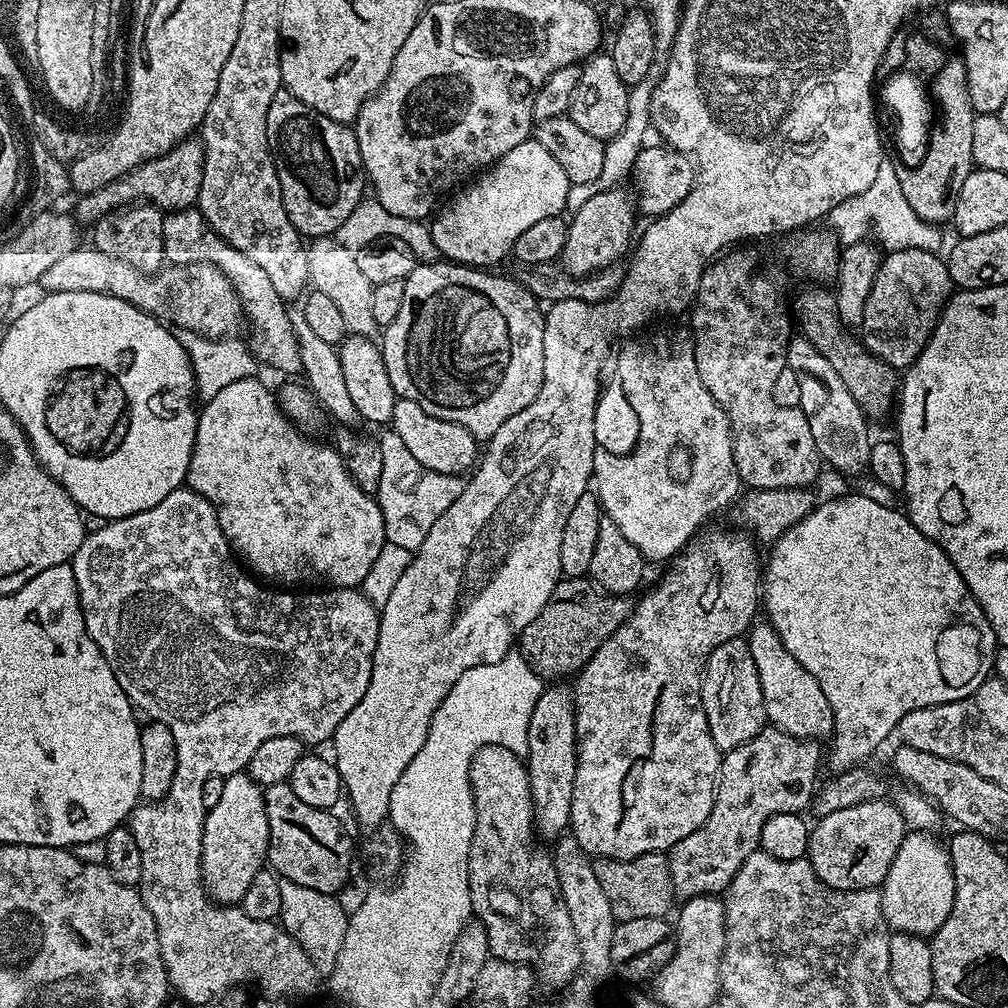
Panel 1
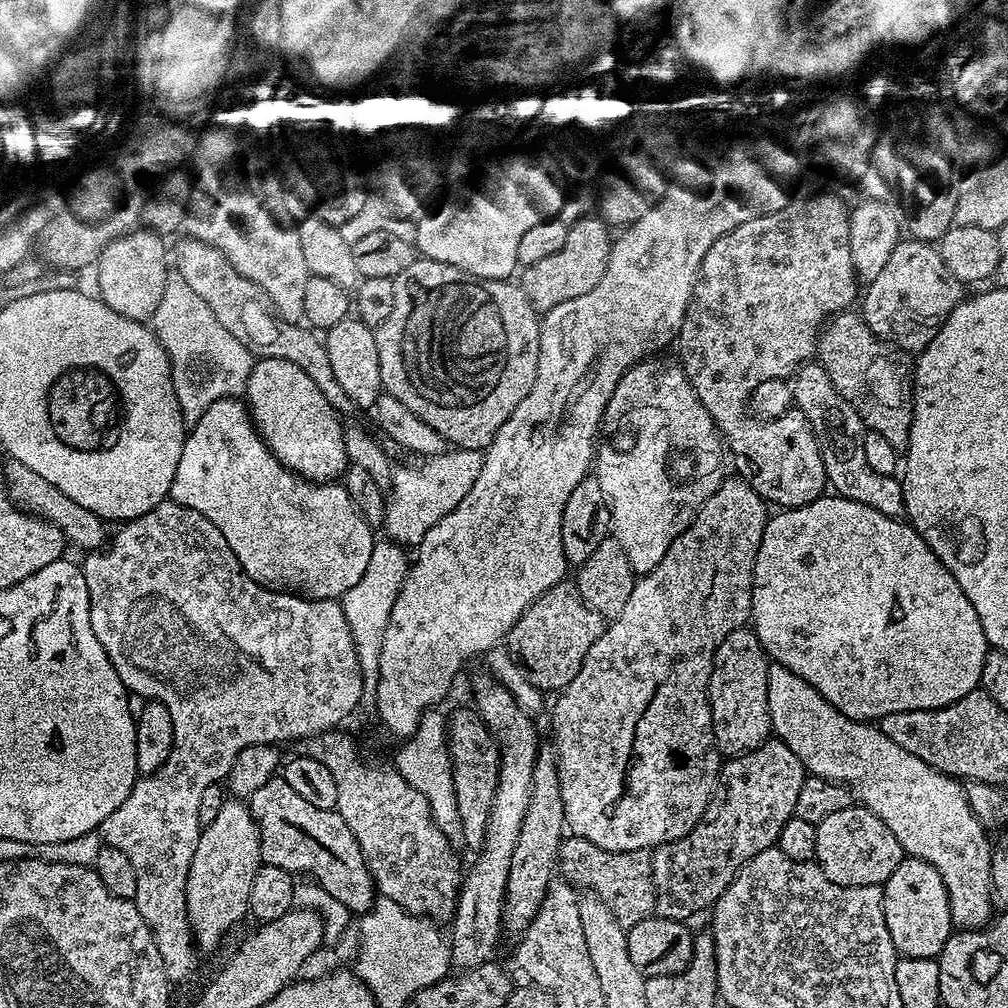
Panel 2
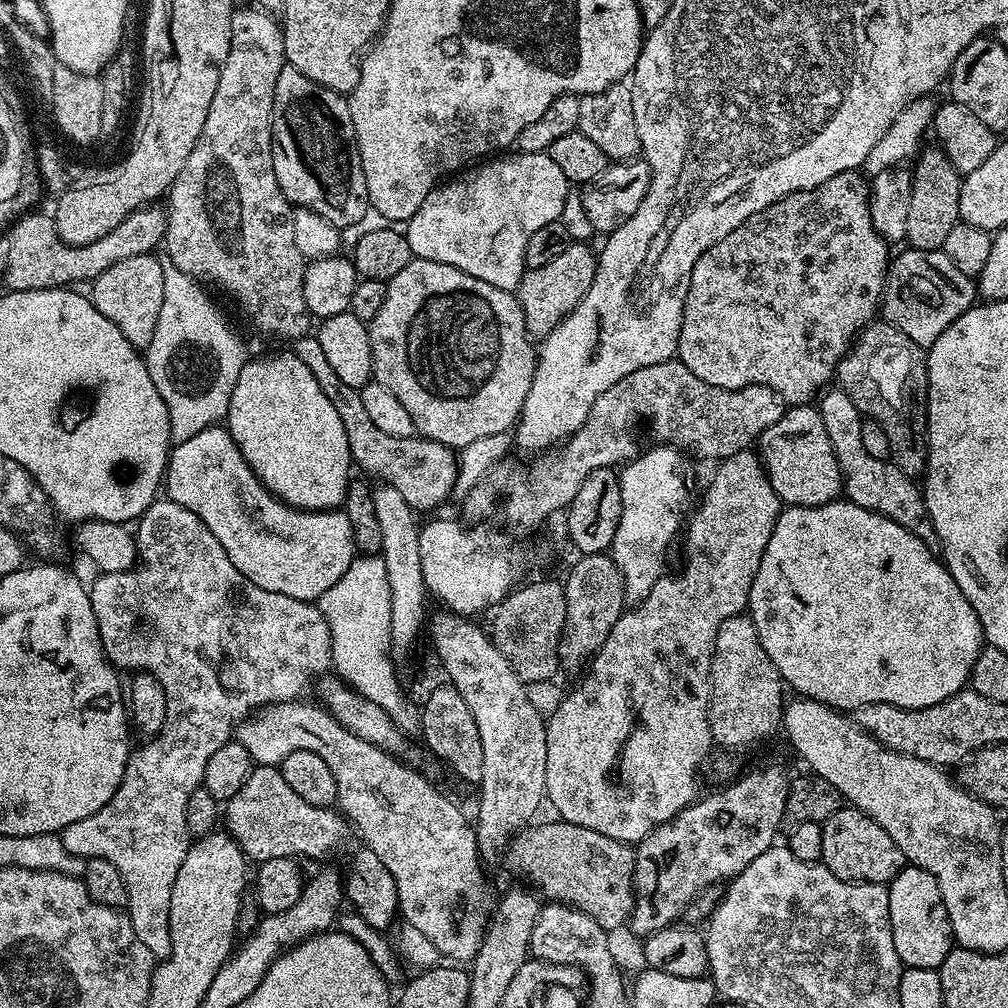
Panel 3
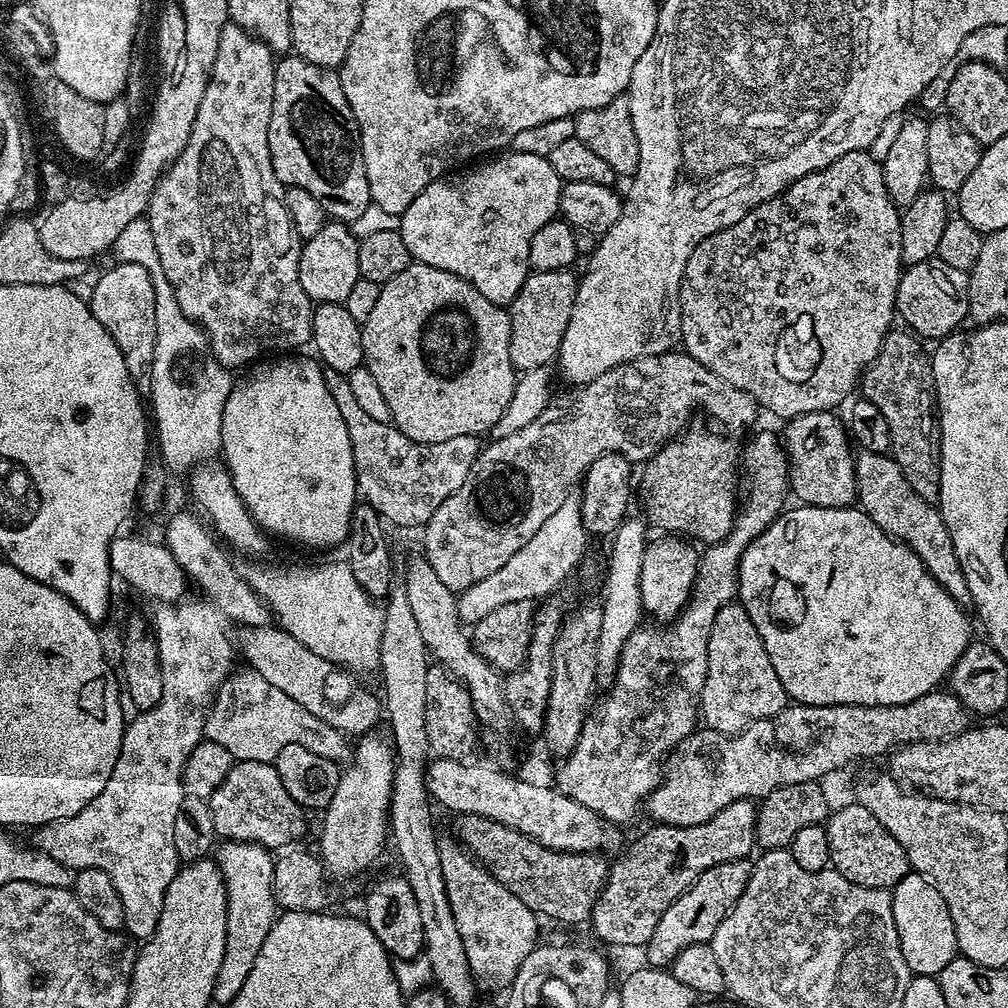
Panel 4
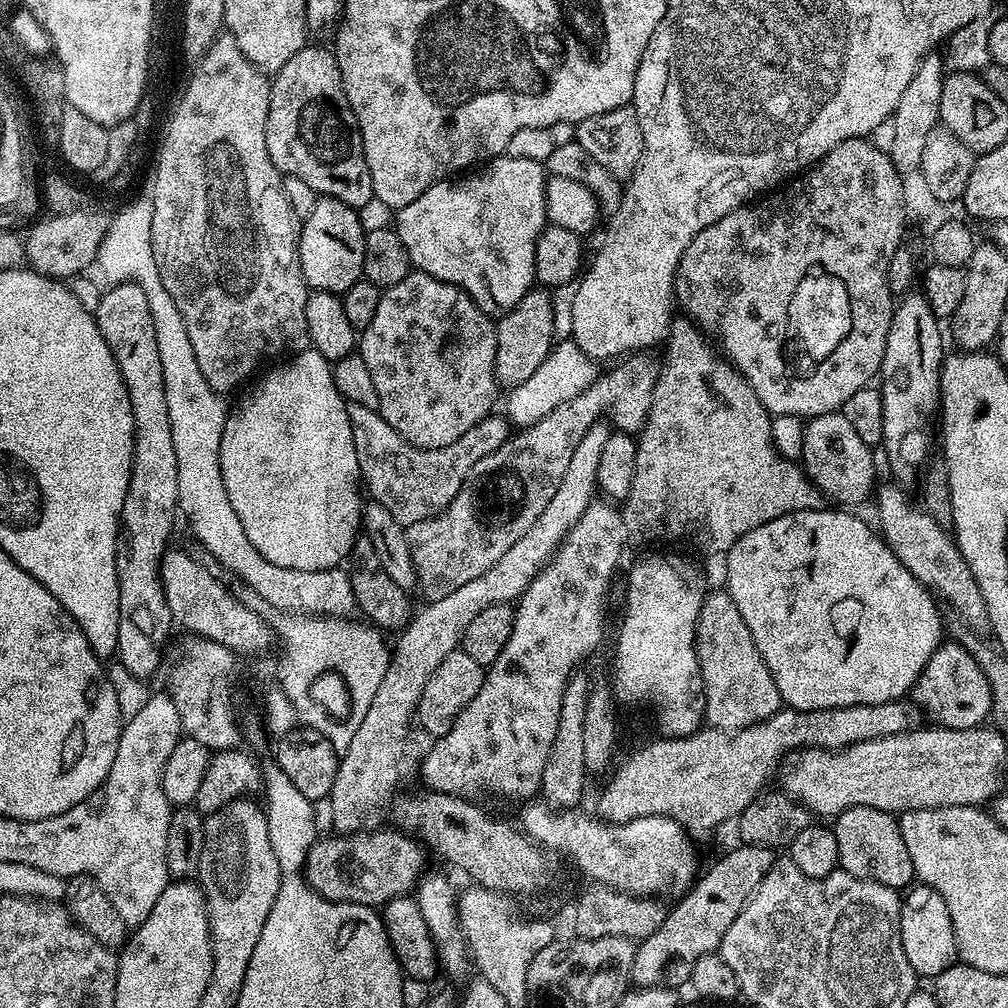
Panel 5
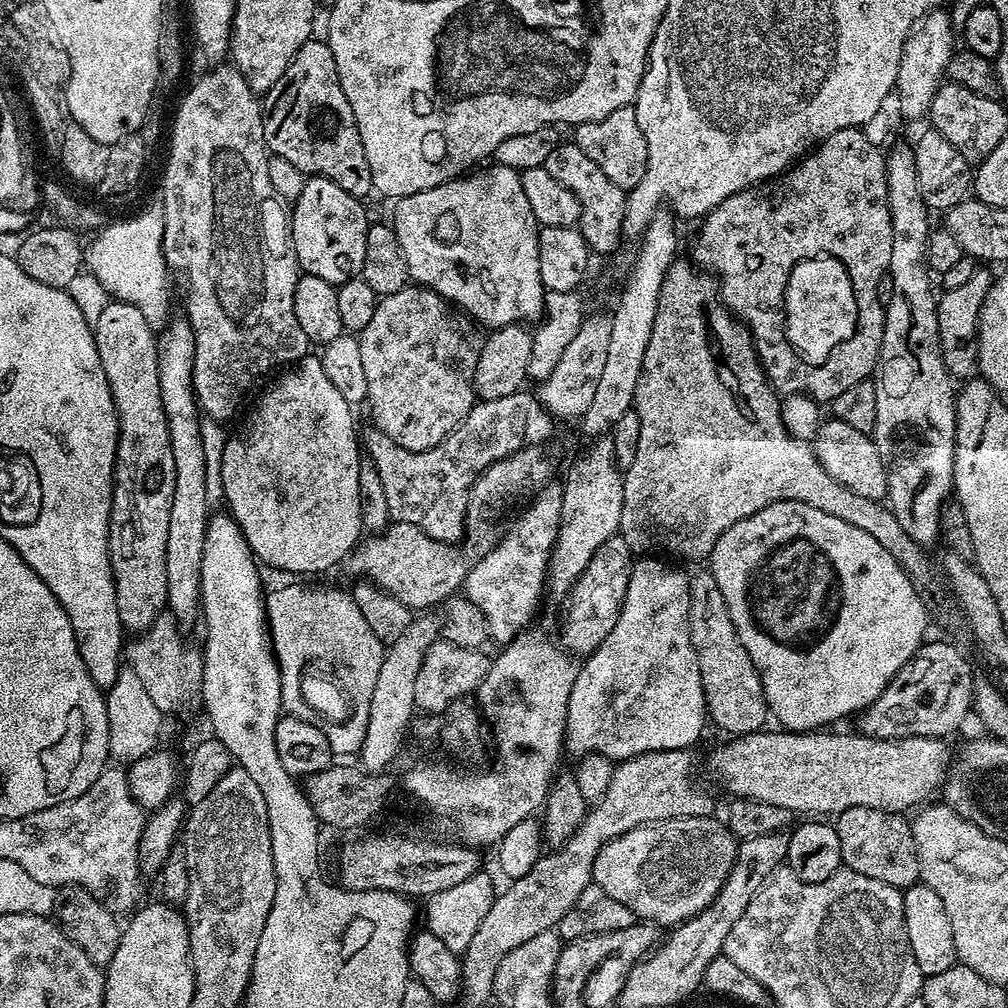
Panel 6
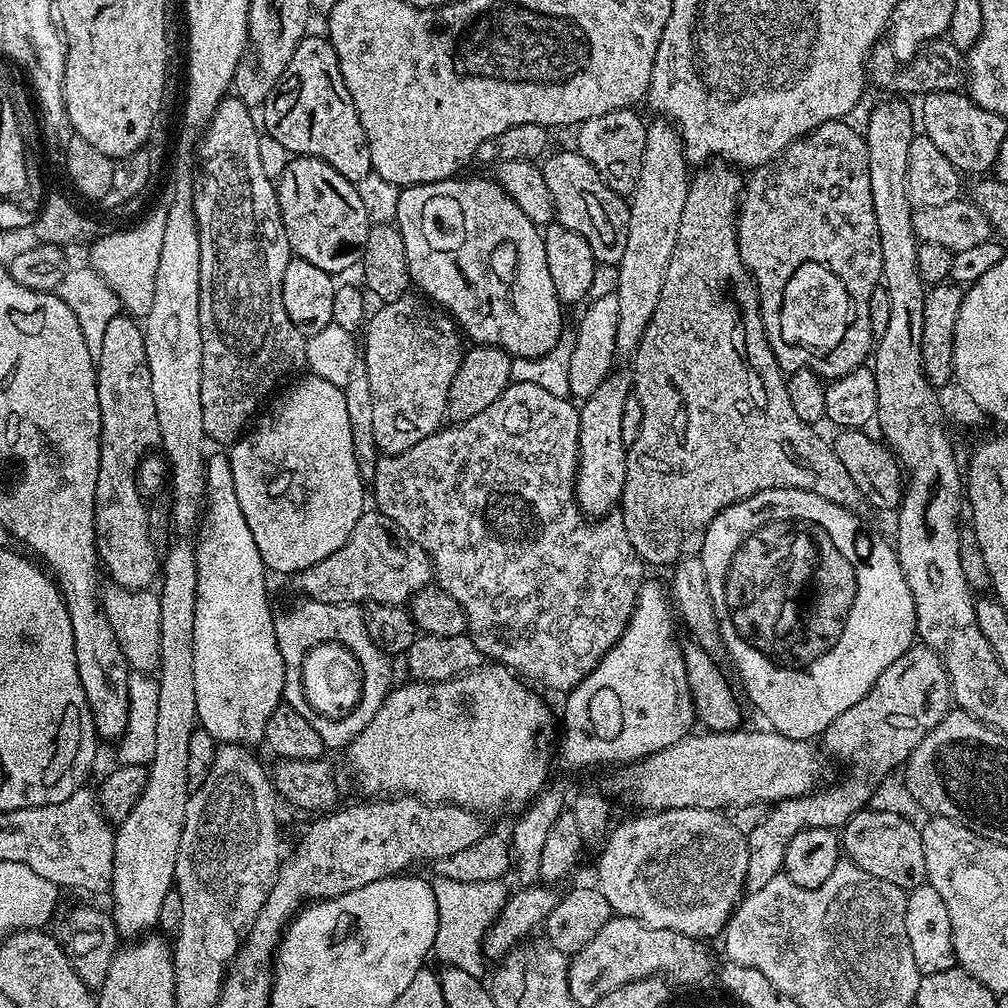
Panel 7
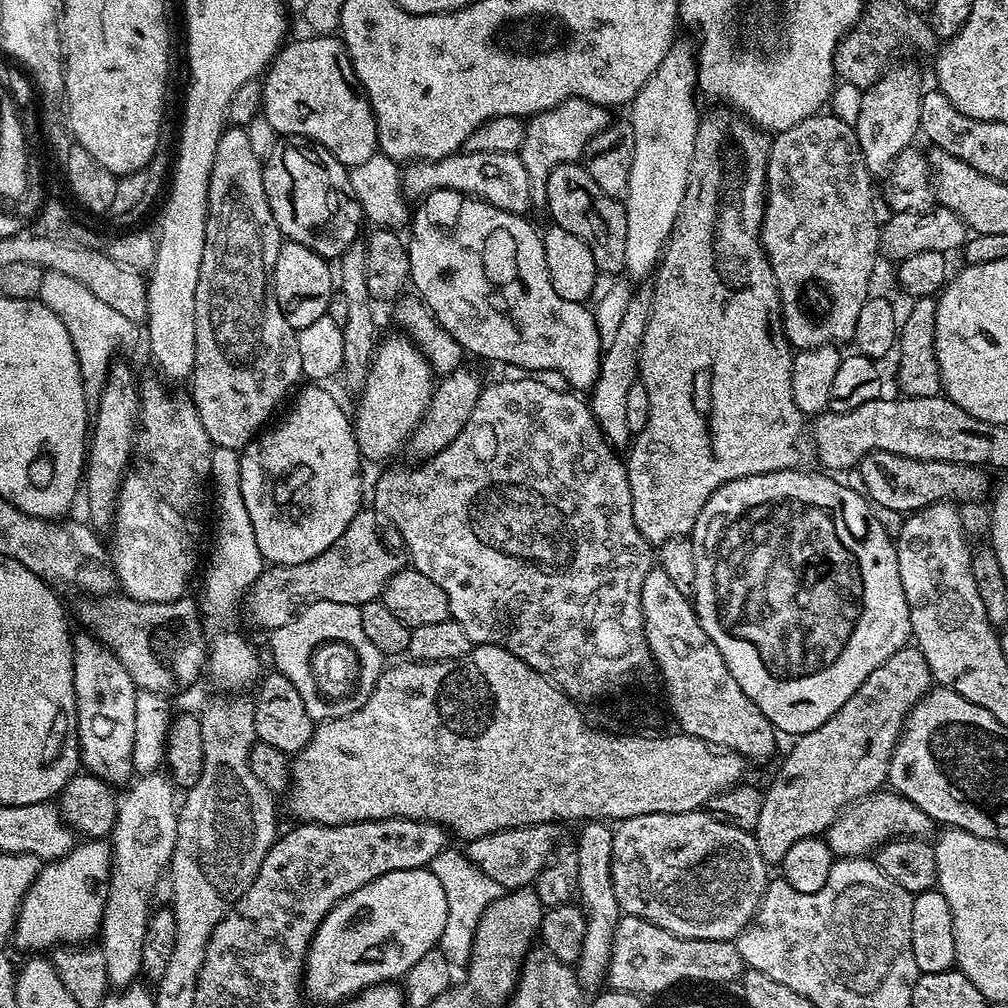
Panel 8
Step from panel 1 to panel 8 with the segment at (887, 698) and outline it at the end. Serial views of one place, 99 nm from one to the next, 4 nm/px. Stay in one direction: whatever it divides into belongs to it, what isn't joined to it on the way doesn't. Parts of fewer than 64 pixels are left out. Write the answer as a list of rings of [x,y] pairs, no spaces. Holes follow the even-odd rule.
[[[782,470],[781,472],[767,472],[754,474],[746,478],[731,480],[721,484],[710,494],[706,506],[698,514],[690,533],[694,546],[694,590],[692,596],[696,606],[696,613],[700,619],[702,630],[710,634],[710,642],[718,646],[730,674],[734,674],[734,682],[742,686],[746,698],[766,714],[777,733],[789,732],[789,737],[795,738],[822,726],[890,654],[909,643],[912,635],[910,626],[910,610],[906,606],[906,594],[902,590],[902,578],[898,578],[898,558],[896,545],[888,529],[878,522],[873,505],[863,491],[848,487],[847,483],[835,480],[835,475],[809,470]]]

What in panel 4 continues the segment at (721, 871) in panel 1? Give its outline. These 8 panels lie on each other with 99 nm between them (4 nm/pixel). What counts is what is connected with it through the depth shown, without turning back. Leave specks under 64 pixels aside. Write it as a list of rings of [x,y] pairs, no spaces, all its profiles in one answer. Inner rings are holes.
[[[750,800],[730,802],[726,810],[718,810],[710,822],[702,822],[698,826],[670,826],[657,823],[656,828],[644,832],[636,840],[636,845],[625,851],[617,864],[613,863],[608,870],[608,880],[596,899],[592,911],[590,927],[592,932],[604,944],[617,944],[620,948],[643,949],[650,942],[650,934],[654,934],[654,926],[666,914],[666,910],[686,889],[694,883],[710,866],[718,866],[722,862],[743,860],[748,851],[756,844],[756,810],[757,805]]]

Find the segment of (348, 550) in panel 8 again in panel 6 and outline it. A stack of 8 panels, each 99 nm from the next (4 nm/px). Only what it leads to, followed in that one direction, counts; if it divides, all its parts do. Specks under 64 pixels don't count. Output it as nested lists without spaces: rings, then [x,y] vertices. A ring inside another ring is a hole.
[[[397,520],[379,534],[369,535],[348,553],[346,565],[356,578],[371,580],[382,590],[398,598],[413,610],[432,610],[461,591],[468,574],[469,561],[464,561],[455,543],[447,544],[430,538],[418,526]]]

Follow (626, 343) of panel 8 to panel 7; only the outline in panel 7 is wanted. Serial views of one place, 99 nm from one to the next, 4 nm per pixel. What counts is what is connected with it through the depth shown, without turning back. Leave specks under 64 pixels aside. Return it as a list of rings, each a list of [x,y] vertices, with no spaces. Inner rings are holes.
[[[613,370],[600,386],[579,405],[578,418],[578,466],[576,467],[576,505],[588,518],[599,518],[608,515],[619,505],[620,495],[626,486],[626,462],[628,449],[622,442],[622,410],[626,398],[633,395],[631,371]]]

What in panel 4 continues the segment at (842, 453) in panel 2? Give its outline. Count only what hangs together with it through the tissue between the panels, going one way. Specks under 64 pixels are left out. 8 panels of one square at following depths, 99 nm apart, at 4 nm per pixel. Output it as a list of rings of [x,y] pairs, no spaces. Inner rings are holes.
[[[860,450],[855,453],[855,457],[856,498],[862,511],[887,536],[901,540],[907,548],[914,550],[914,554],[918,554],[922,566],[926,566],[926,570],[934,578],[934,582],[938,582],[938,586],[942,586],[942,590],[946,590],[946,594],[950,594],[950,598],[954,598],[954,602],[958,602],[962,606],[971,605],[972,595],[970,594],[970,586],[966,586],[966,574],[962,574],[962,566],[958,562],[958,554],[954,554],[954,542],[950,542],[950,530],[946,530],[946,522],[942,522],[939,507],[926,502],[926,498],[920,497],[910,487],[910,482],[906,482],[902,470],[898,466],[898,462],[894,462],[891,455],[882,452],[866,452]]]

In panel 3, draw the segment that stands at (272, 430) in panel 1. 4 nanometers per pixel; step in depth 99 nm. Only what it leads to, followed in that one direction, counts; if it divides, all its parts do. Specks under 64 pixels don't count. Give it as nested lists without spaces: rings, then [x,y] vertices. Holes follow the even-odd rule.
[[[213,426],[194,434],[194,438],[186,438],[186,442],[176,444],[168,453],[168,468],[164,472],[162,488],[167,499],[178,506],[186,506],[190,514],[198,514],[198,518],[202,518],[206,530],[222,542],[222,550],[226,550],[238,574],[250,578],[250,582],[254,582],[254,586],[262,586],[262,590],[286,594],[286,598],[319,601],[320,596],[326,594],[326,590],[330,590],[342,574],[346,574],[358,555],[354,530],[350,530],[350,518],[346,518],[343,510],[305,512],[302,508],[289,508],[280,497],[269,492],[254,470],[250,470],[227,427]]]

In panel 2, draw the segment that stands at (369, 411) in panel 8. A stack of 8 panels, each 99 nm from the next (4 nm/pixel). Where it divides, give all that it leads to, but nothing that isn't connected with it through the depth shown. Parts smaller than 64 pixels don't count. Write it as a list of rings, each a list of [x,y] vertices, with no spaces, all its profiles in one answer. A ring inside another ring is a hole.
[[[417,258],[402,274],[398,274],[394,280],[394,310],[375,329],[376,341],[378,342],[378,366],[382,369],[382,389],[387,395],[398,398],[402,406],[407,406],[426,426],[434,426],[438,434],[449,445],[459,448],[487,449],[492,439],[502,430],[502,426],[518,410],[518,402],[530,394],[530,386],[534,386],[534,378],[538,374],[538,354],[540,353],[540,321],[535,306],[526,298],[523,288],[519,283],[511,279],[487,280],[466,274],[446,262],[434,262]]]

